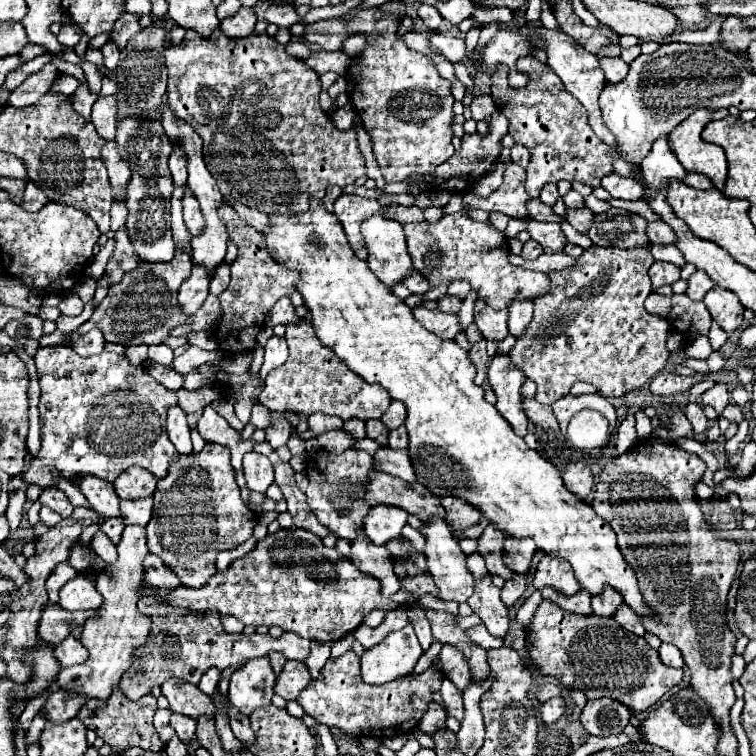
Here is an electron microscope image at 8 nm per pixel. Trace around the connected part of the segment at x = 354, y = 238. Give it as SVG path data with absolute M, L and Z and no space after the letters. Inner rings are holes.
M340 195L334 203L334 215L340 219L346 237L352 245L352 249L360 249L364 247L364 239L360 235L360 225L362 221L366 221L368 217L376 215L380 211L380 205L376 199L364 199L358 195Z

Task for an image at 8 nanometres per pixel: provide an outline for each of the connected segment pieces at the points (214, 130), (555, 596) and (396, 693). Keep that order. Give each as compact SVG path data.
M218 29L208 39L202 39L196 33L194 35L188 33L188 37L180 45L166 47L164 57L166 57L166 69L168 69L168 93L166 93L168 105L178 113L178 117L184 117L184 121L190 121L190 125L194 125L196 133L202 137L204 149L206 149L206 167L210 169L212 177L218 181L218 189L222 191L224 201L242 201L242 203L256 207L258 211L264 211L264 213L300 213L300 211L308 209L310 197L322 199L328 185L346 187L346 185L352 185L358 177L366 175L364 157L358 149L354 129L348 129L348 131L336 129L332 119L328 115L324 115L324 111L318 103L318 95L322 91L322 87L318 83L318 73L314 69L310 69L304 61L288 55L284 45L278 45L274 41L274 37L270 37L268 33L250 33L248 37L242 37L242 39L224 37Z
M542 589L542 597L556 603L558 607L578 613L578 615L592 615L592 607L590 607L590 593L586 593L584 589L578 591L574 597L562 597L562 593L554 593L554 589Z
M346 651L342 657L338 657L338 661L328 661L324 665L318 681L312 681L300 693L298 703L308 715L312 715L326 727L338 727L340 731L356 737L366 735L384 739L392 735L408 735L410 731L414 731L432 701L446 707L440 697L440 683L440 671L428 667L424 673L404 677L402 681L368 685L360 677L360 657L354 651Z

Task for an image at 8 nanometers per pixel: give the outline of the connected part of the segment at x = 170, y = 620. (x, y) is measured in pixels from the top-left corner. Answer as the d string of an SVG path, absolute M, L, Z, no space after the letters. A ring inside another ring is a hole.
M142 597L138 601L138 611L150 617L152 627L146 643L134 651L132 665L122 675L118 685L130 701L138 701L140 697L148 695L152 687L160 687L170 677L196 685L198 677L202 677L202 673L210 667L226 669L240 659L264 657L268 655L268 651L282 651L288 659L304 661L312 643L310 639L296 637L294 633L284 633L278 639L274 639L272 635L232 635L224 631L222 619L216 609L190 613L190 609L174 609L170 605L162 605L160 601L154 601L154 597Z

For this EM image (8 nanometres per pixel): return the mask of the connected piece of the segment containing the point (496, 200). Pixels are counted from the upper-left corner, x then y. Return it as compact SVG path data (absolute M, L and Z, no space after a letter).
M508 163L508 169L504 173L502 185L486 199L470 193L460 195L466 201L466 209L484 209L484 211L502 211L508 217L518 219L530 219L530 213L526 209L526 203L530 201L530 195L524 189L526 173L520 165Z

